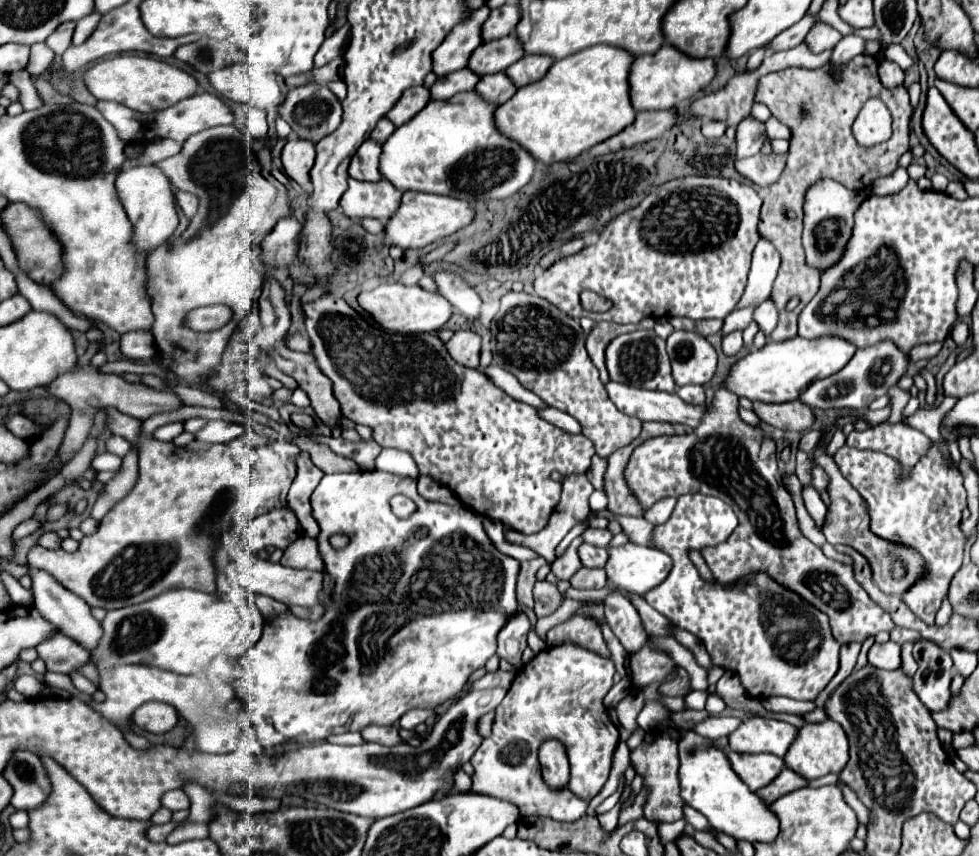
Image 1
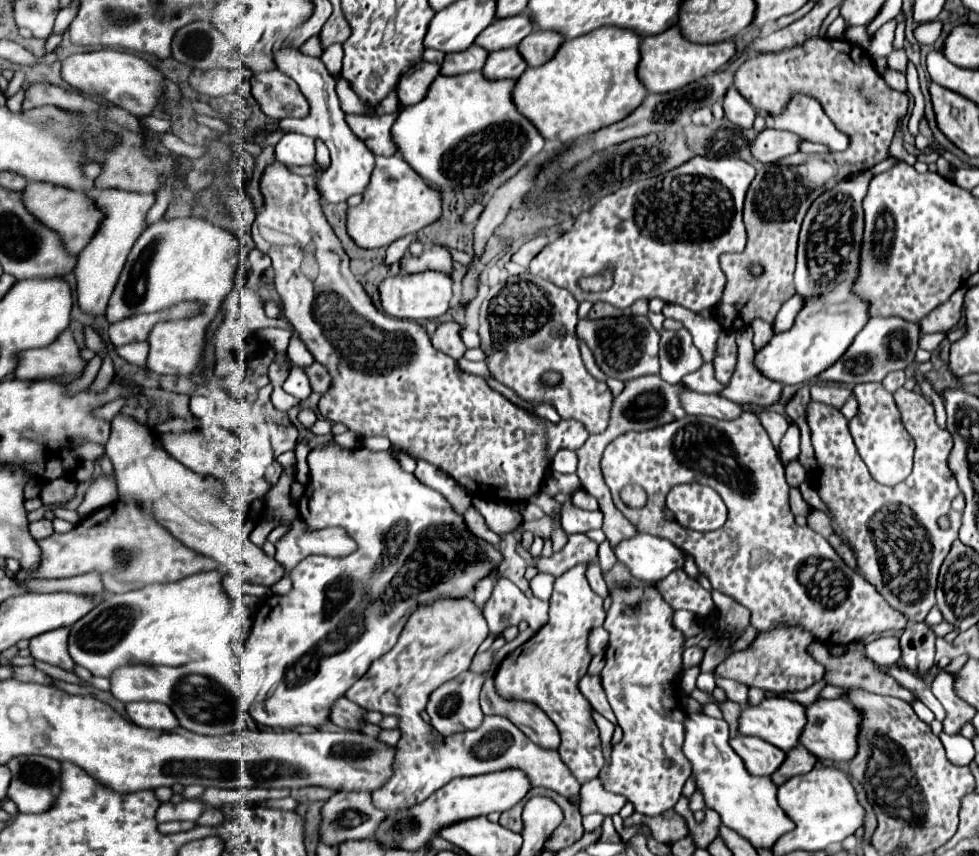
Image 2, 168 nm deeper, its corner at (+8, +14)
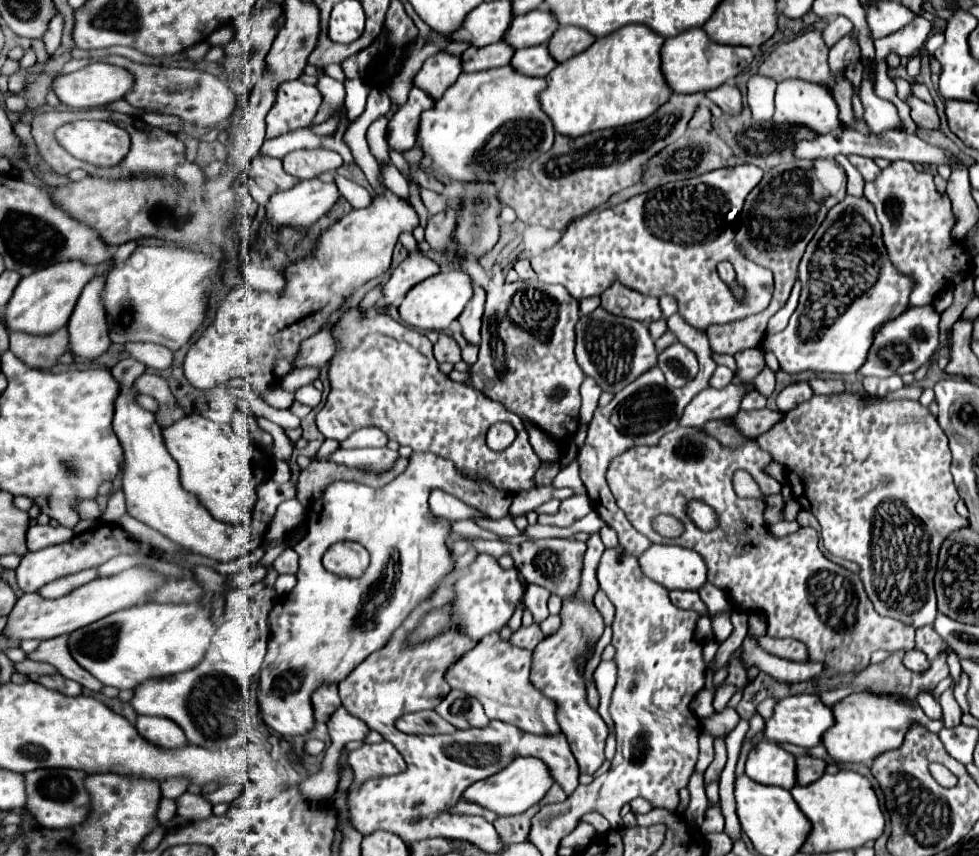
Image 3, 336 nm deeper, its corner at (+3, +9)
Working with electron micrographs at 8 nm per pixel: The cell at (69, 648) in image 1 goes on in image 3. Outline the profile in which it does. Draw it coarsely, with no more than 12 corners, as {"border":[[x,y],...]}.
{"border":[[68,635],[46,639],[28,655],[32,661],[54,665],[66,679],[102,691],[86,669],[76,665]]}

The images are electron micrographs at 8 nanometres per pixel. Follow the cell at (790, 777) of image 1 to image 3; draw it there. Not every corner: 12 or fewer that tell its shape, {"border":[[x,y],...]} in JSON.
{"border":[[802,755],[796,759],[798,785],[824,775],[826,761]]}

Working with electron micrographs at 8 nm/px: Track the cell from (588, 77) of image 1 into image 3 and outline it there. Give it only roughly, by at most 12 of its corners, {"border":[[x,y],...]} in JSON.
{"border":[[626,25],[546,77],[542,109],[576,137],[672,95],[664,37]]}

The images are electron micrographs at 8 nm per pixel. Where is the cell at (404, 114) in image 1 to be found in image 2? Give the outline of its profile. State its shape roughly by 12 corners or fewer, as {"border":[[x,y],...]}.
{"border":[[419,62],[395,88],[401,106],[417,104],[439,64]]}

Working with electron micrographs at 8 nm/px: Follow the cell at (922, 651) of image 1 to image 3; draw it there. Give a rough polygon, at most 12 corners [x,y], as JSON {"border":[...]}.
{"border":[[930,625],[916,629],[916,649],[930,661],[942,651],[940,635]]}

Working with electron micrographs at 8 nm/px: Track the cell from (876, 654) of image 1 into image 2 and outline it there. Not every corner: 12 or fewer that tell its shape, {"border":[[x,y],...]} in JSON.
{"border":[[883,636],[865,644],[879,666],[901,658],[899,640]]}

